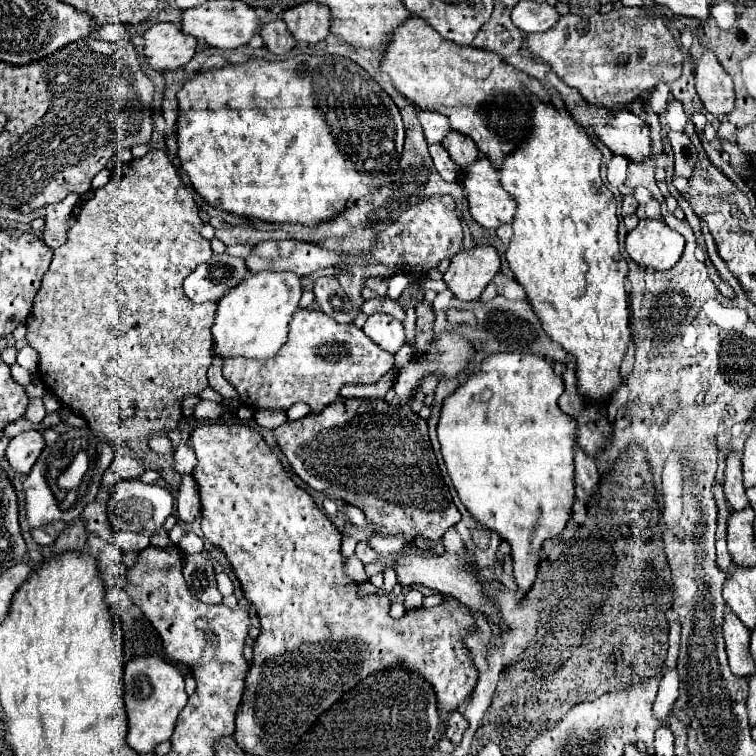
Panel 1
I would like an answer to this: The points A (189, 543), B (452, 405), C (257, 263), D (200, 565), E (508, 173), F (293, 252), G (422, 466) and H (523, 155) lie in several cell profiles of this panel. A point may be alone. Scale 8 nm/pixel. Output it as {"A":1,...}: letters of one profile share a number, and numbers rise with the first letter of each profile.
{"A":1,"B":2,"C":3,"D":4,"E":5,"F":3,"G":6,"H":5}

